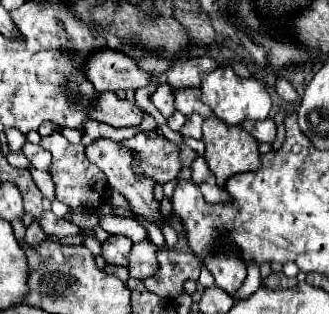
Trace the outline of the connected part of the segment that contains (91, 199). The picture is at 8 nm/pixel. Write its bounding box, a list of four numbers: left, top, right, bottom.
[40,132,108,214]

